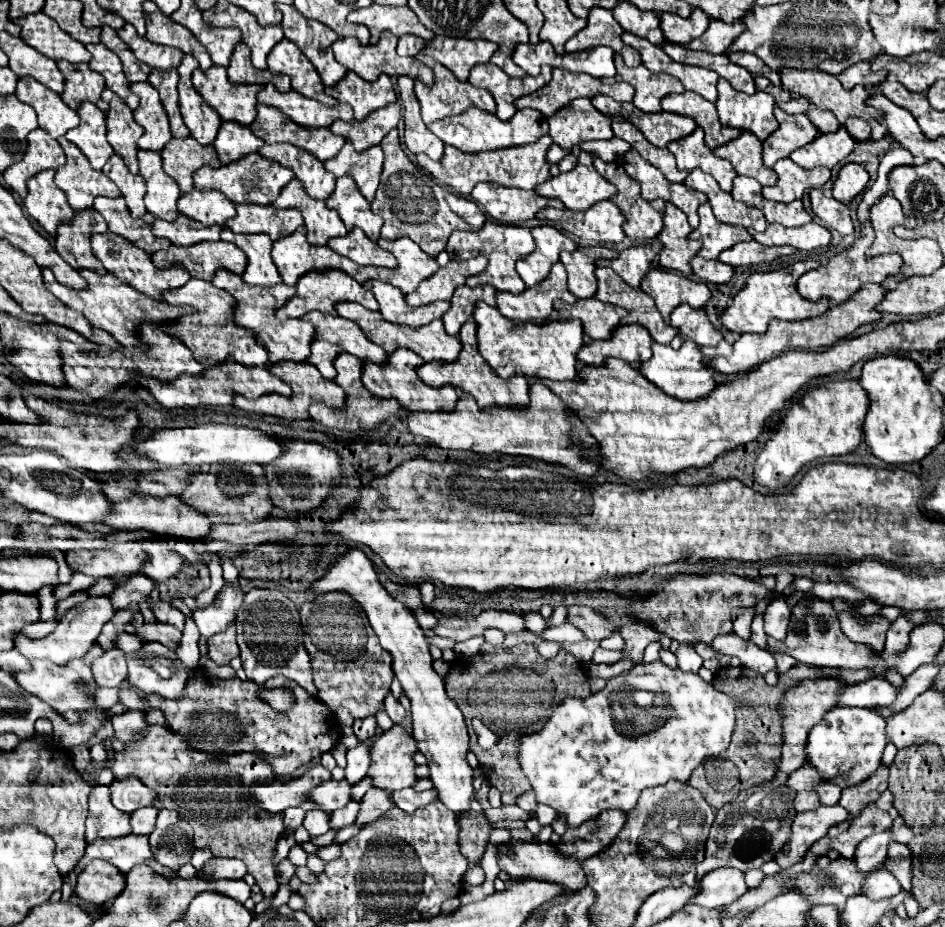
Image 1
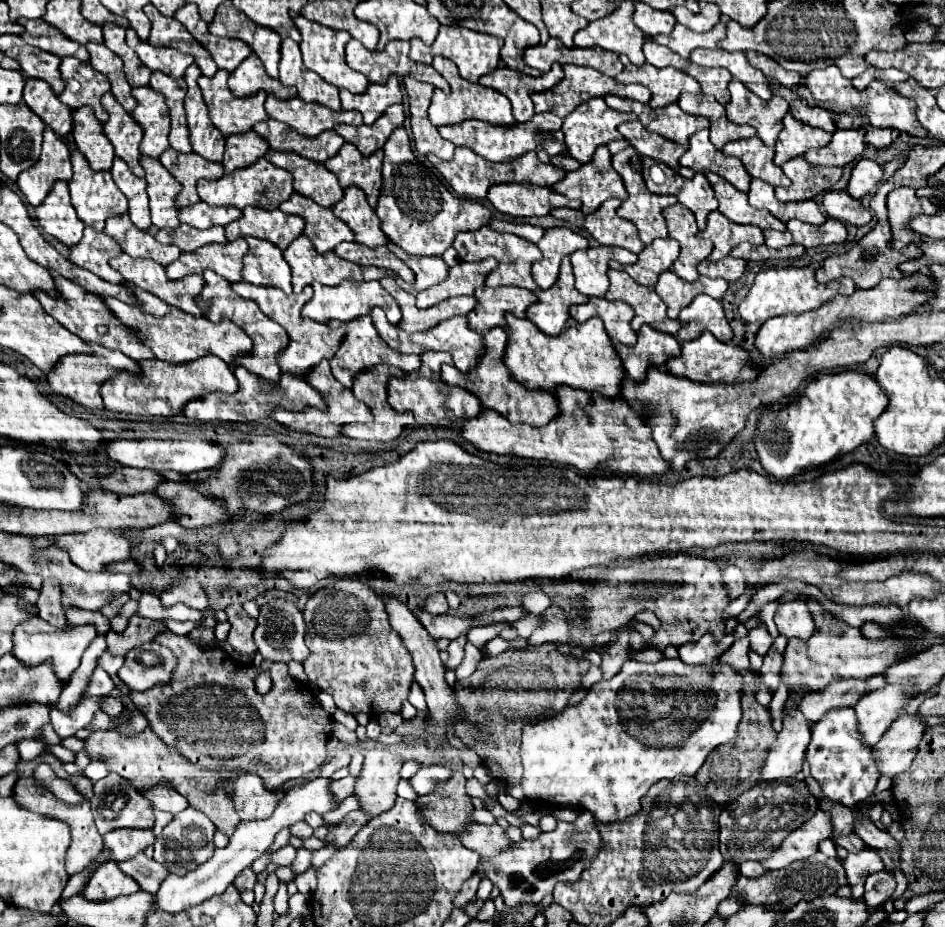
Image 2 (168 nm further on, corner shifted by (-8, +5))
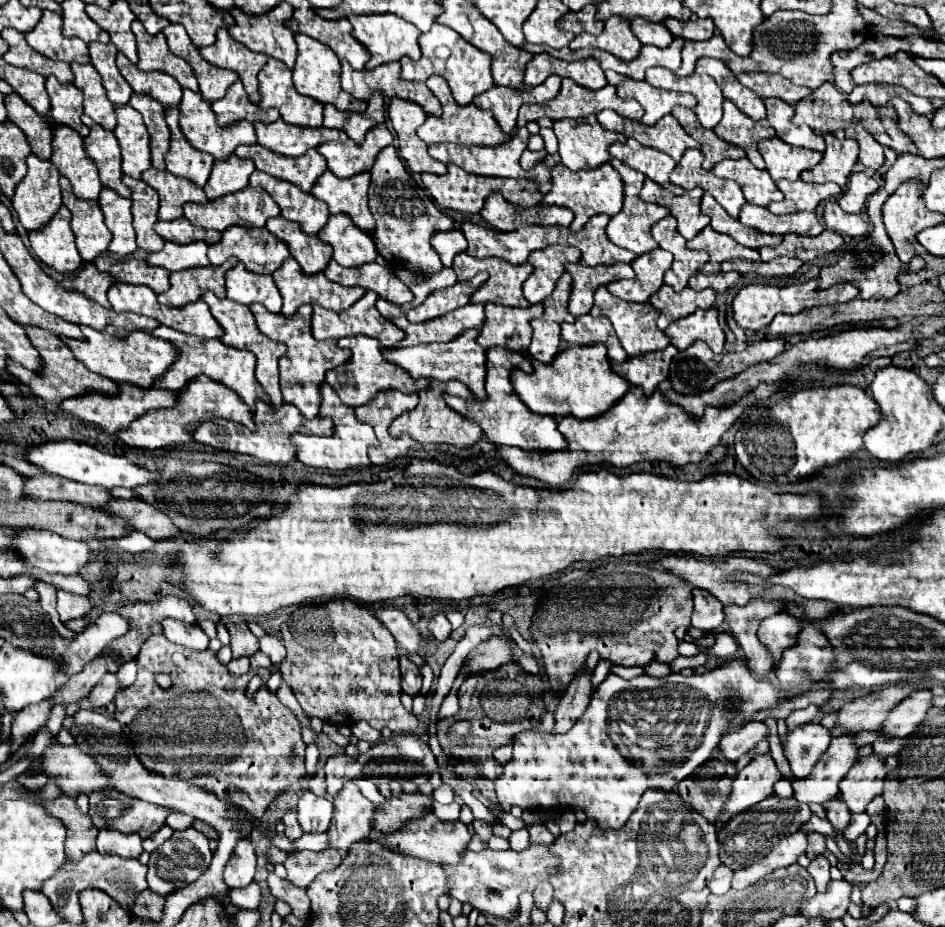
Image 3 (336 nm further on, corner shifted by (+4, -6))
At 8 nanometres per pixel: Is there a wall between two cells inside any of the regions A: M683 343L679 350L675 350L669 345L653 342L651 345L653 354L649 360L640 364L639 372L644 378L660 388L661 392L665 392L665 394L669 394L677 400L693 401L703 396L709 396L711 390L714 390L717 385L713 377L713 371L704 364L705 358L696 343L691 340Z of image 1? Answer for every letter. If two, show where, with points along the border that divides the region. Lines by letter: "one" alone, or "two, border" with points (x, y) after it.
A: one

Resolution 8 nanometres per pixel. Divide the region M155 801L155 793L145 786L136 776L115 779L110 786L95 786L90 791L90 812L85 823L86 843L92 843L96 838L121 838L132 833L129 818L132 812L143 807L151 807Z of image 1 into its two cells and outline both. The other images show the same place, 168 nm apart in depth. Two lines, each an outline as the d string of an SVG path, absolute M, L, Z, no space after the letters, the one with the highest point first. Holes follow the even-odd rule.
M136 776L115 779L109 786L111 802L120 812L132 814L143 807L151 807L155 801L155 793L145 786Z
M95 786L90 791L90 812L85 823L86 843L96 838L121 838L132 833L129 814L114 808L109 786Z

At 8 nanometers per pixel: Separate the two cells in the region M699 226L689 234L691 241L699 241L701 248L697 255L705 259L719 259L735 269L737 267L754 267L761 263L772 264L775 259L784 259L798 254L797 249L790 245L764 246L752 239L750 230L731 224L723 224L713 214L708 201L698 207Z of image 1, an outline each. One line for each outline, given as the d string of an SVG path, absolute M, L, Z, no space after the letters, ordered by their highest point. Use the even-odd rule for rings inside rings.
M708 201L698 207L699 226L689 234L691 241L699 241L701 248L697 255L705 259L719 259L723 250L739 242L752 239L750 230L731 224L723 224L713 214Z
M751 239L723 250L719 255L719 260L735 269L737 267L752 268L761 263L772 264L775 259L784 259L796 254L798 251L793 246L764 246L764 244Z

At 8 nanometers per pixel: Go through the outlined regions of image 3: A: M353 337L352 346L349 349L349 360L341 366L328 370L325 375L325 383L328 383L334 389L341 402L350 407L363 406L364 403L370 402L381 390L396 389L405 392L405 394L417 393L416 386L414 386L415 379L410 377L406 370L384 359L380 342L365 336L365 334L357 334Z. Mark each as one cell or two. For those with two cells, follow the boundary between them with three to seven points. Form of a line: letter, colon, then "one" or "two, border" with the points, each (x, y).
A: one

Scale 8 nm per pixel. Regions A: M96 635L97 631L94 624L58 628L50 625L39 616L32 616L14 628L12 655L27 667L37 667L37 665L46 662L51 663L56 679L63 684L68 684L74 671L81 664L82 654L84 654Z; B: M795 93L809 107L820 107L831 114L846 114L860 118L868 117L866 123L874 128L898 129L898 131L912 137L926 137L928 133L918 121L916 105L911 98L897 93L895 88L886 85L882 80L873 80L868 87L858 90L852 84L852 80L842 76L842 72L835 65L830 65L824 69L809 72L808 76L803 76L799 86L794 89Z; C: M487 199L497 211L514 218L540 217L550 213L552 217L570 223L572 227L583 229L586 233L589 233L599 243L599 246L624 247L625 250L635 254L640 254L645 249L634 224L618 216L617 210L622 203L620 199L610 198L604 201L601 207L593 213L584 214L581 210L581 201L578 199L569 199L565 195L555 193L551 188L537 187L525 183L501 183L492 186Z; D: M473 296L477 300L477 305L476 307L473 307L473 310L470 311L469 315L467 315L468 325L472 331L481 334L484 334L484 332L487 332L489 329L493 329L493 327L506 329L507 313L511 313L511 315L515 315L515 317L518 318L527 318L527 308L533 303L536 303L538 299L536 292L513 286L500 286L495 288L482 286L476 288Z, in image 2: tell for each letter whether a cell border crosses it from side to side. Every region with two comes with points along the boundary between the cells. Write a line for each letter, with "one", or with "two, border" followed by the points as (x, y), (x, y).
A: one
B: one
C: two, border (580, 210), (555, 207), (550, 211), (551, 213)
D: one

